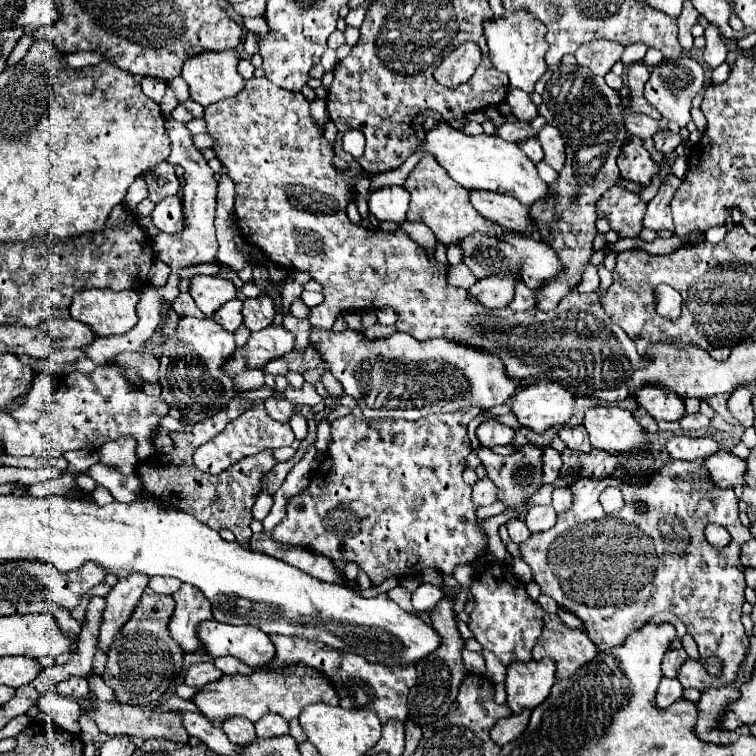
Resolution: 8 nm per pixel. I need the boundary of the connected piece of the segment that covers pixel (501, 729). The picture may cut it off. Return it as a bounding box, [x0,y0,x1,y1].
[491,711,531,745]

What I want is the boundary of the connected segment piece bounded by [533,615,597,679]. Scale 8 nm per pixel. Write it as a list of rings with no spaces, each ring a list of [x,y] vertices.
[[[553,615],[545,619],[543,635],[533,647],[533,659],[551,657],[557,663],[557,679],[567,679],[595,655],[597,647],[581,629],[569,629],[559,623],[553,625]]]

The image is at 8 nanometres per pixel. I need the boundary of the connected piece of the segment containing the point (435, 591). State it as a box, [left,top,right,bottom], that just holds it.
[413,583,443,611]

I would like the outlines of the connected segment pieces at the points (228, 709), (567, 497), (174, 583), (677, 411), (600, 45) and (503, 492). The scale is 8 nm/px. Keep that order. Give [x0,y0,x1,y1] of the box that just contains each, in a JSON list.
[[193,665,339,723],[551,487,571,513],[149,577,181,595],[635,387,685,421],[575,41,625,75],[471,445,543,507]]

